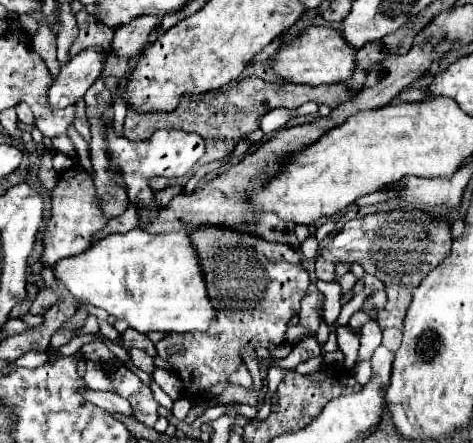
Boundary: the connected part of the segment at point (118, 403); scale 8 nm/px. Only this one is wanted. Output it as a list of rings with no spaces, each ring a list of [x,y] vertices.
[[[81,388],[79,392],[83,394],[85,400],[89,400],[91,404],[95,404],[107,412],[121,412],[125,416],[131,416],[131,408],[127,406],[127,400],[119,398],[119,394],[115,394],[115,392],[93,392],[89,388]]]

